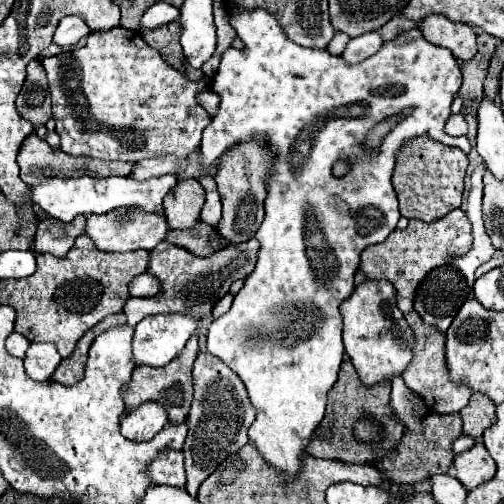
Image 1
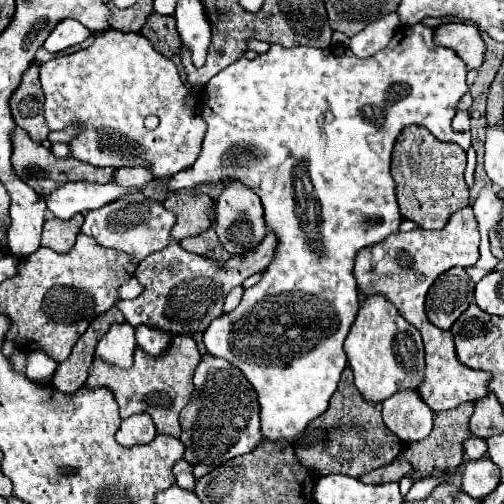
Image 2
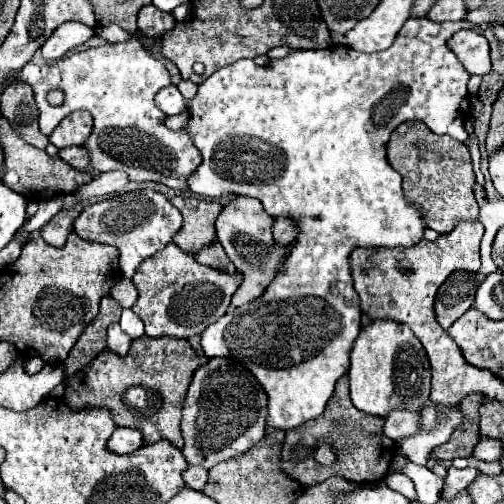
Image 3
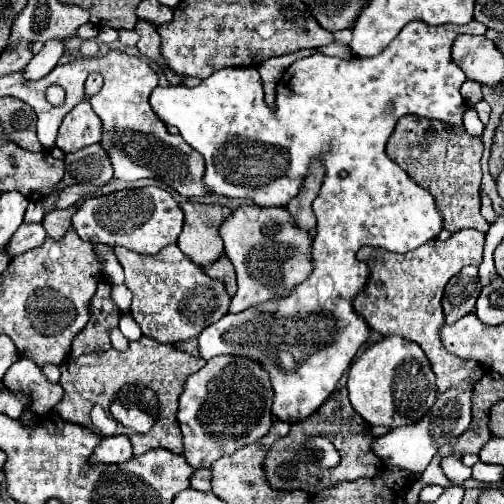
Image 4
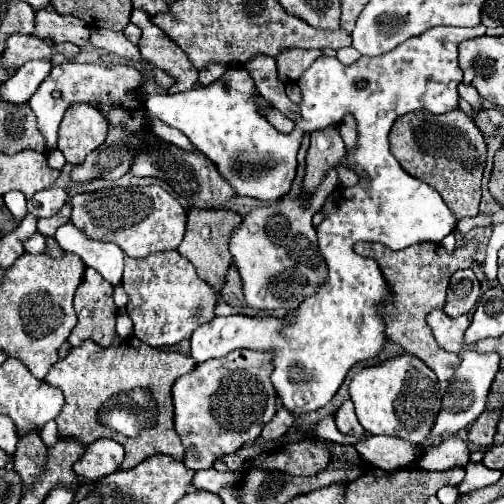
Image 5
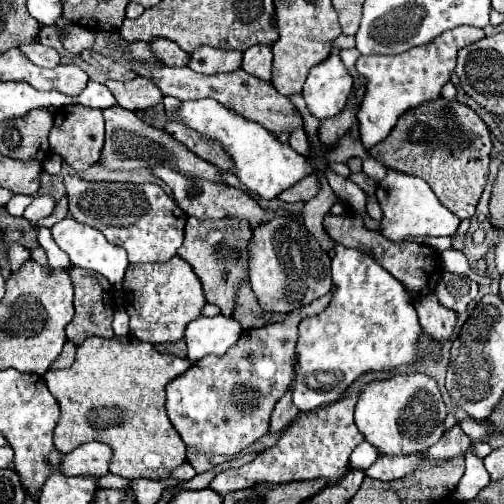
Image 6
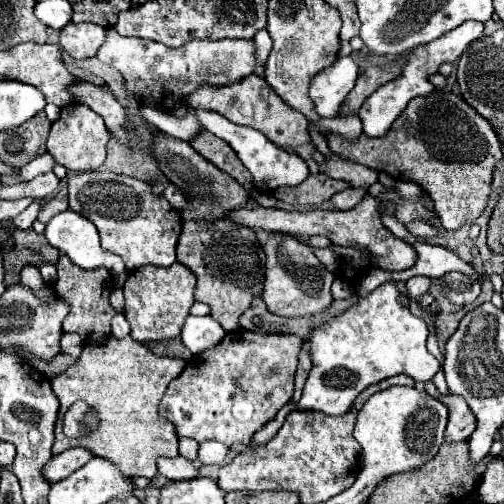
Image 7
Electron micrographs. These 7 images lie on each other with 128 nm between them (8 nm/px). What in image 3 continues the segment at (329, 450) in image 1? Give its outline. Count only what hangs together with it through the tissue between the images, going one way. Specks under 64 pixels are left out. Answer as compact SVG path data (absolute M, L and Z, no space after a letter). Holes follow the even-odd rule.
M342 376L336 382L336 390L326 404L324 414L286 432L286 438L282 442L282 454L280 454L282 464L280 466L290 478L300 482L302 486L320 484L330 476L342 476L356 484L380 482L380 478L388 474L390 462L396 454L396 444L392 446L392 442L384 436L382 426L384 426L384 420L378 420L376 416L368 416L354 408L350 400L350 390L348 390L348 376ZM318 440L328 440L332 444L338 456L338 460L332 466L322 466L314 462Z

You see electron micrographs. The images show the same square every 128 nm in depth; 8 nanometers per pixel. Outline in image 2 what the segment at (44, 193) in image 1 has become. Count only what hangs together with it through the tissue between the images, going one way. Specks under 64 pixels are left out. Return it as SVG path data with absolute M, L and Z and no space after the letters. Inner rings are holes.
M416 24L416 26L398 28L392 42L384 50L376 52L370 58L358 58L352 54L352 50L348 46L336 46L336 44L332 44L328 50L318 50L318 48L308 48L308 46L284 48L284 46L274 44L268 54L260 54L254 60L240 58L234 64L230 64L228 68L224 68L222 72L218 72L214 78L210 78L210 82L206 84L202 98L200 98L200 116L208 124L208 130L206 130L206 136L202 142L202 154L192 168L182 170L176 176L172 176L170 180L166 180L166 186L174 188L174 190L182 190L182 188L188 190L188 188L196 188L200 184L218 184L218 182L238 180L262 198L262 206L266 212L266 226L278 238L276 258L264 270L262 280L244 292L244 298L238 308L234 308L230 314L222 314L220 318L212 320L210 328L204 332L204 346L206 346L208 354L224 358L230 364L236 364L236 368L240 368L244 372L244 376L250 380L250 384L254 386L258 400L260 400L260 408L262 408L260 418L262 418L264 438L292 440L296 434L300 434L306 428L306 424L310 420L318 418L328 408L328 400L336 392L340 374L348 366L342 344L356 320L356 312L358 312L358 304L360 304L356 280L352 274L354 256L360 248L374 246L380 240L388 238L390 234L396 234L400 228L400 222L402 222L402 214L400 214L398 202L396 202L396 182L390 176L390 154L392 154L394 142L396 142L398 134L406 128L406 124L418 124L418 126L428 128L436 138L440 138L444 142L456 142L460 148L468 150L470 134L458 134L450 126L460 98L468 92L466 72L468 72L466 64L454 50L438 46L434 42L434 28ZM68 182L56 188L46 196L48 210L62 220L72 218L74 214L86 214L94 208L110 204L112 200L124 196L126 192L134 192L132 188L120 188L118 184L88 184L88 182Z

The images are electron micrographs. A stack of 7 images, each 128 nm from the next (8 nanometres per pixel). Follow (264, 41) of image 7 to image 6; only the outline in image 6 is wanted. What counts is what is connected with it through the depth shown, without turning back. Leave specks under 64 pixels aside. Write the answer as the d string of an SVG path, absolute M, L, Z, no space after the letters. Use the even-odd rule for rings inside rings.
M258 44L254 48L248 48L244 52L244 62L242 68L248 74L254 74L258 78L270 80L270 68L272 68L272 48Z

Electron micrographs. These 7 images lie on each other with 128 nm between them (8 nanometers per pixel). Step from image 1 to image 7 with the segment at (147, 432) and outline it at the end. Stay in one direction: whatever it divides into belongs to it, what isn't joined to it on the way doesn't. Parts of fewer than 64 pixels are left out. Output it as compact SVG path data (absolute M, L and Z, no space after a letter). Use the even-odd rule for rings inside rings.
M70 448L70 450L64 450L62 454L54 456L46 466L44 466L44 478L54 484L58 480L64 480L68 478L74 470L82 468L88 460L92 458L92 454L84 448Z

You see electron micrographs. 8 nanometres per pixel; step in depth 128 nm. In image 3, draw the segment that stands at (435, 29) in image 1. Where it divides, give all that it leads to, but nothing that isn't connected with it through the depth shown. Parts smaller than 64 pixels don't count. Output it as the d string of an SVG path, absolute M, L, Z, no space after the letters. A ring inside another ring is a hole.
M460 30L448 40L448 48L456 54L470 74L484 76L490 72L490 46L488 40L476 30Z

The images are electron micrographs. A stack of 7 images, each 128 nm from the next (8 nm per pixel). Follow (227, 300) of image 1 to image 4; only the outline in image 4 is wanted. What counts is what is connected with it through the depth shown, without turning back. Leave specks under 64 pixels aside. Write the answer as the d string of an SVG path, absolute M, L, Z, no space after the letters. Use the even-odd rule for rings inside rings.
M240 206L220 226L220 236L226 246L226 256L234 264L238 276L238 292L230 302L230 314L288 296L312 272L312 238L306 230L296 226L286 206Z

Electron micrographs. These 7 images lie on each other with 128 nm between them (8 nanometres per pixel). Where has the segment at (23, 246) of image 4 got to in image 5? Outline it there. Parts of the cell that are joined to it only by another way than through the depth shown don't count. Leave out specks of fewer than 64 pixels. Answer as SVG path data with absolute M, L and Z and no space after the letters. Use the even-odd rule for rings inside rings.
M36 232L30 240L24 242L24 250L30 252L30 254L40 254L40 252L44 252L44 250L46 250L46 238L44 238L40 232Z

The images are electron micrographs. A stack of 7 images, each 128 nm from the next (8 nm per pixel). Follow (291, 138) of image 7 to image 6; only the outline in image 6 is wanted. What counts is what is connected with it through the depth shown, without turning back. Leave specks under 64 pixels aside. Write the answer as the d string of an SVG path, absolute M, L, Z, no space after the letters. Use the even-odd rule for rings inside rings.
M144 64L140 68L136 68L136 72L140 76L148 76L160 90L164 96L176 96L180 100L200 100L200 98L214 98L220 104L224 104L226 108L234 110L236 114L258 122L260 126L264 126L270 134L278 136L282 132L292 134L296 128L302 126L302 118L298 116L296 106L282 96L270 82L260 80L244 70L236 70L230 74L214 74L214 76L204 76L204 74L196 74L190 68L170 68L170 66L162 66L162 68L144 68Z

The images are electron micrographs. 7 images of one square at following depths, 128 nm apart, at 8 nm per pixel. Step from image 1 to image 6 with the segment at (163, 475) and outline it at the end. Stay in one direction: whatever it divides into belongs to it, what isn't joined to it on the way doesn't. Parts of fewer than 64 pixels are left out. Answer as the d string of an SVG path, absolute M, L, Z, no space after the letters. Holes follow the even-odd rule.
M354 392L354 394L344 396L338 402L318 408L314 412L300 412L272 448L266 448L264 452L260 452L256 456L256 460L252 460L240 468L222 470L212 480L210 488L224 496L226 492L252 488L262 482L284 484L284 482L294 482L294 480L316 480L316 478L324 478L324 480L328 480L328 486L336 486L350 470L348 458L362 440L360 430L356 428L354 418L352 418L358 396L360 396L360 392Z

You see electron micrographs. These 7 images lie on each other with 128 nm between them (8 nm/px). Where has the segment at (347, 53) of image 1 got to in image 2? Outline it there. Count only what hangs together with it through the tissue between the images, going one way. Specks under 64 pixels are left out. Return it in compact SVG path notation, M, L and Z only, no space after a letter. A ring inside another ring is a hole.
M396 12L384 14L382 18L378 18L376 22L368 24L364 30L360 30L358 34L354 34L350 38L350 50L358 56L358 58L368 58L374 56L378 50L386 48L388 42L392 40L394 32L400 26L400 18Z

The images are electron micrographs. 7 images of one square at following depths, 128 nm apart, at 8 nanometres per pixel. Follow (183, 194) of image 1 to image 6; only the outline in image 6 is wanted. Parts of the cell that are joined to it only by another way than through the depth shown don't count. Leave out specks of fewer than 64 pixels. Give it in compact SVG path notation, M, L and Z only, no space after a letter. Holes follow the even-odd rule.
M188 218L184 228L184 242L178 256L186 260L202 282L204 298L208 304L216 304L224 316L232 316L236 306L236 290L248 280L248 242L252 228L244 220L198 220Z

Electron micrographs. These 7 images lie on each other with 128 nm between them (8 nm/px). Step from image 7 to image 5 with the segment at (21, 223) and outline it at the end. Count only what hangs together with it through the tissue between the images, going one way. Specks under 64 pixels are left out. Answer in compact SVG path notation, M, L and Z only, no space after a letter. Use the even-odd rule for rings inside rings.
M52 186L36 192L28 200L28 212L34 214L36 218L50 218L64 206L64 202L66 202L66 190Z

